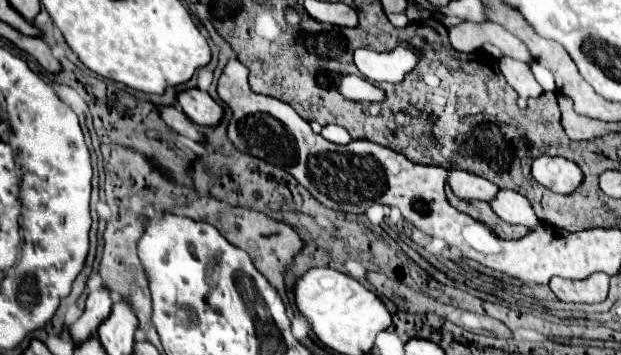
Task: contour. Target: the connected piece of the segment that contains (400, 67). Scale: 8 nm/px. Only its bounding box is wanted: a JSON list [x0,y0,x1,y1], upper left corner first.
[354,49,420,83]

